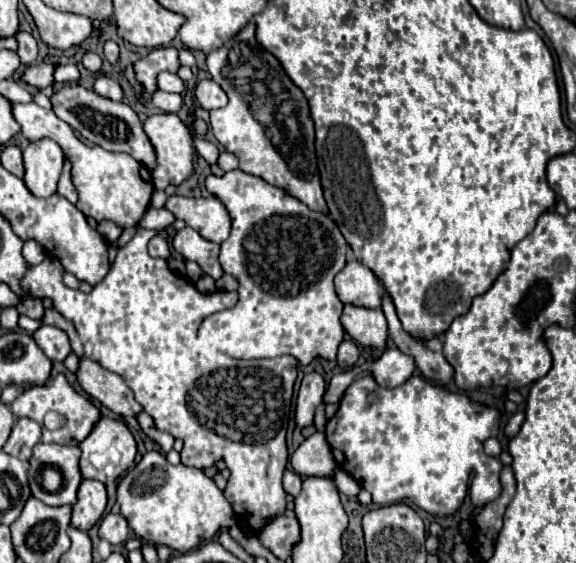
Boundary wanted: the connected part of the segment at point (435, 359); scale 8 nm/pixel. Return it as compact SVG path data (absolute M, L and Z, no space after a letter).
M384 293L382 311L384 311L386 321L388 321L388 335L392 337L392 341L396 343L396 347L400 351L404 351L406 355L412 355L416 359L418 371L428 381L446 385L452 379L452 367L450 367L450 363L446 361L446 357L442 353L442 339L440 337L416 339L410 333L406 333L402 329L402 323L400 323L400 319L396 315L394 303L392 303L392 299L390 299L388 293Z

